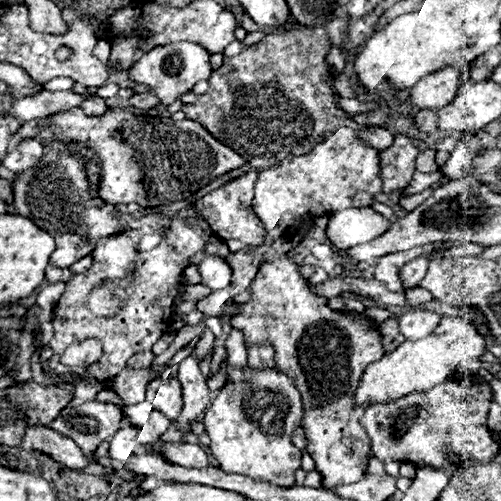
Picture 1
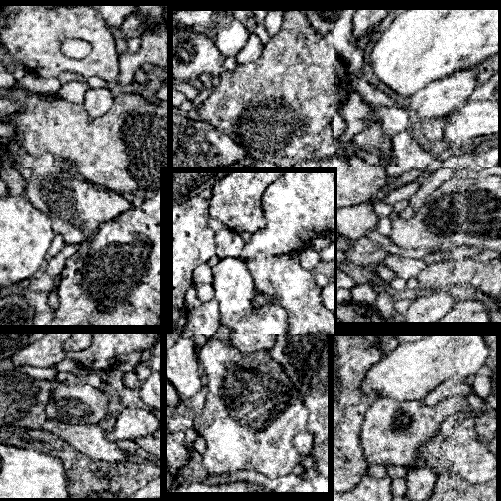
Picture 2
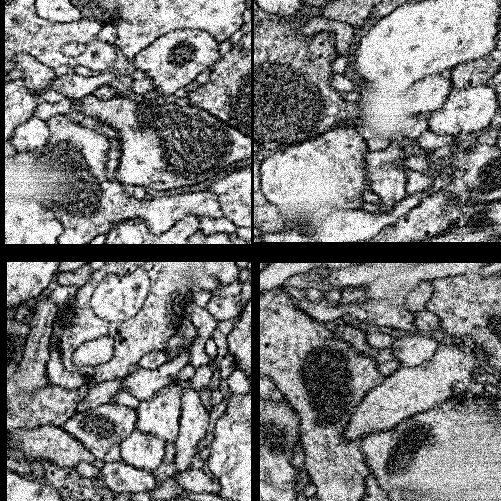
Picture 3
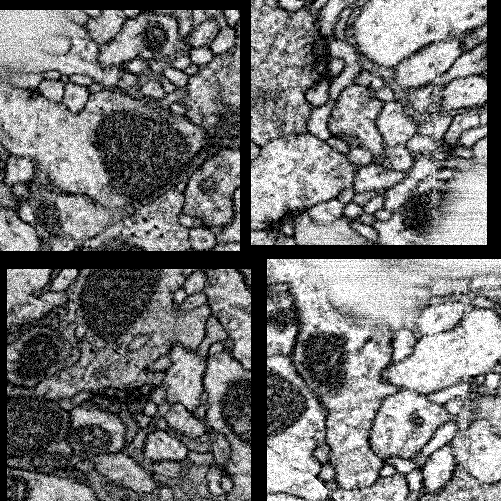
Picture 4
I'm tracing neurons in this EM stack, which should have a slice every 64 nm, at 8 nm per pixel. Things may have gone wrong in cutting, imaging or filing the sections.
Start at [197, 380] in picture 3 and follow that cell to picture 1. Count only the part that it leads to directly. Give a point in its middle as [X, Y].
[206, 344]

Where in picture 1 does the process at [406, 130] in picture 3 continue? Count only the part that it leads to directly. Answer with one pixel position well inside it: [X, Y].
[427, 121]

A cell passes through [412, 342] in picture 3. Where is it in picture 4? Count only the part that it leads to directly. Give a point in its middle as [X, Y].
[435, 319]

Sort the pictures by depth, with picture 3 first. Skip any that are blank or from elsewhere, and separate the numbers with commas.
3, 1, 2, 4

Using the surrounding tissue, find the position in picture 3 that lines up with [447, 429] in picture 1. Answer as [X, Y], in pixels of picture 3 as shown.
[450, 450]

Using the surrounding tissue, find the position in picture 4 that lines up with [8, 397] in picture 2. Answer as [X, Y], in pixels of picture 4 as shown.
[32, 427]

